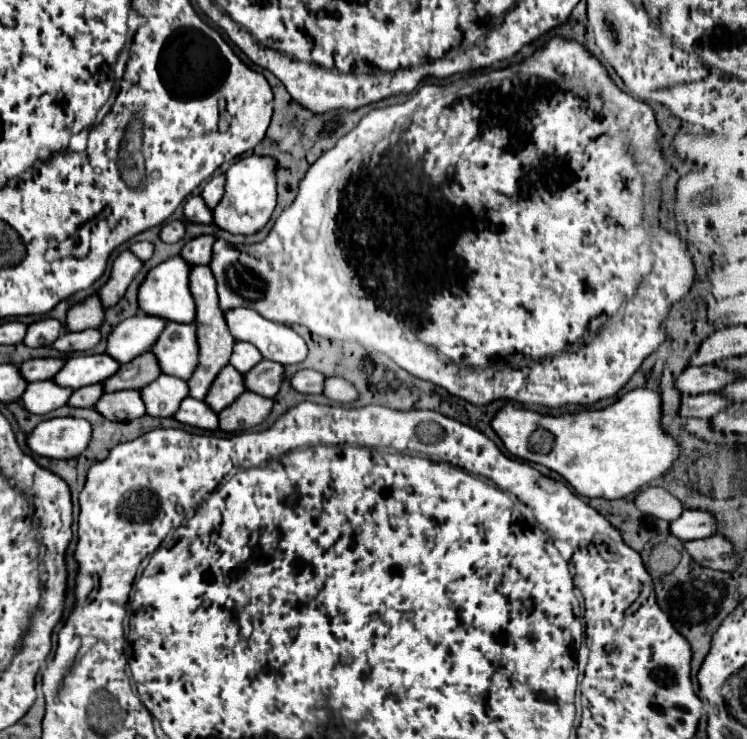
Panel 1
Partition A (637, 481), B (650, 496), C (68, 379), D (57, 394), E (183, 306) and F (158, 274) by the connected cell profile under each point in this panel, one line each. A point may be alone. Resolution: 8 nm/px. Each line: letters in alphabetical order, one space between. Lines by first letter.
A
B
C
D
E F

